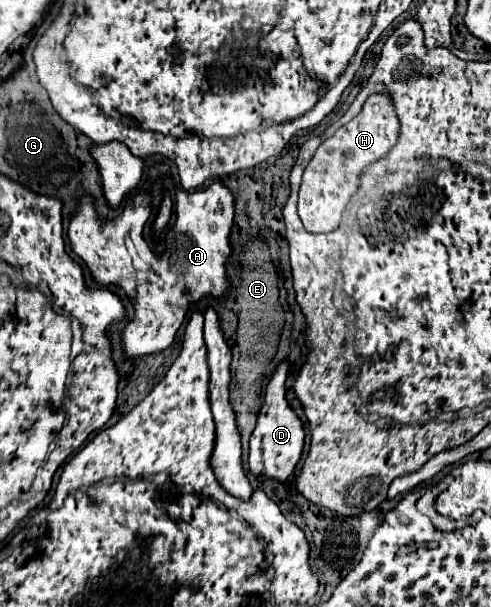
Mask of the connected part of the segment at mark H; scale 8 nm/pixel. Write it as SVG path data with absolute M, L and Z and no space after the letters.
M371 94L361 112L331 138L321 142L303 172L299 190L299 218L307 232L331 232L341 224L343 212L357 194L361 174L369 164L381 160L399 138L399 120L389 94Z

